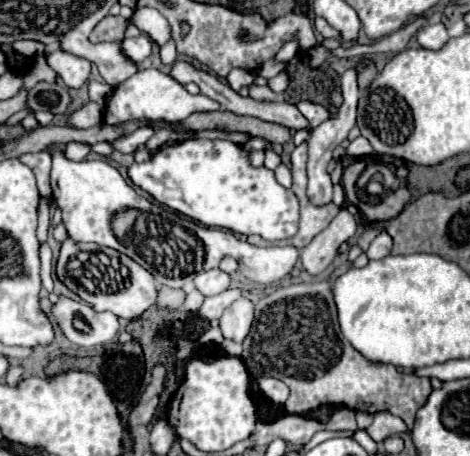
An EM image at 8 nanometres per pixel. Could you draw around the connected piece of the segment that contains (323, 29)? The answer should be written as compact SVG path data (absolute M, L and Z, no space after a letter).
M316 17L316 31L324 37L324 39L340 39L340 33L336 29L332 29L324 19Z

